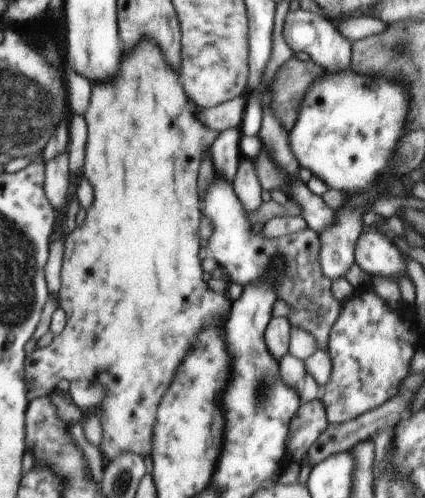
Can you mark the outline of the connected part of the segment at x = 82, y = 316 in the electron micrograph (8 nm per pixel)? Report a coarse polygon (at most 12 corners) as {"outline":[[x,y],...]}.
{"outline":[[154,44],[94,84],[65,326],[28,400],[103,387],[104,464],[231,312],[202,280],[191,112]]}

